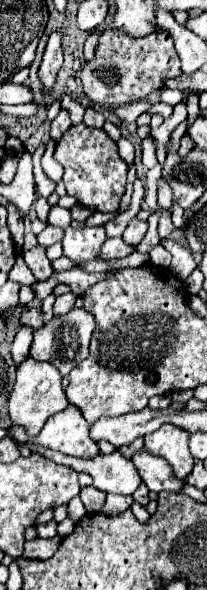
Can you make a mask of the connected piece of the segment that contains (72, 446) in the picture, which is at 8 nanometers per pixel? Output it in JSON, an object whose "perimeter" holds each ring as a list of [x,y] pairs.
{"perimeter":[[[75,406],[51,416],[35,442],[77,458],[93,458],[99,454],[97,444],[89,438],[89,424]]]}

